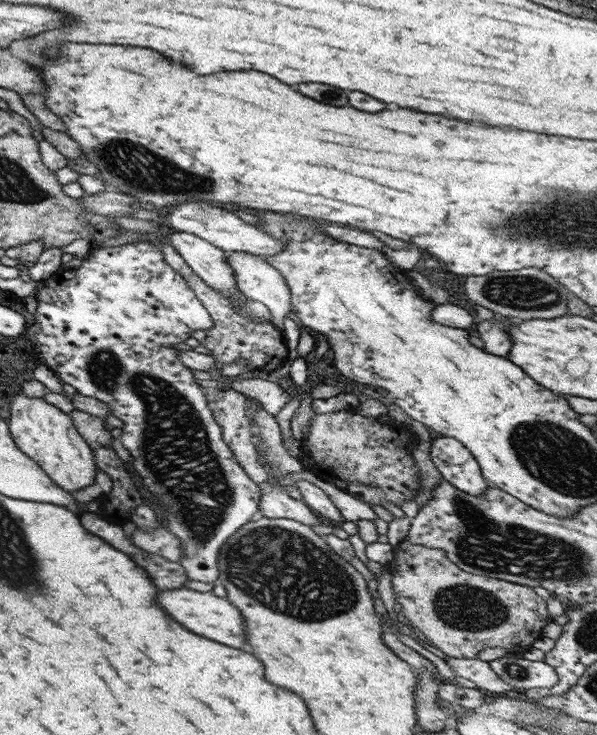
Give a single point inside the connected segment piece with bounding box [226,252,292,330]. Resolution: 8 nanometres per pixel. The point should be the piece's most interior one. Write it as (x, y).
(258, 280)

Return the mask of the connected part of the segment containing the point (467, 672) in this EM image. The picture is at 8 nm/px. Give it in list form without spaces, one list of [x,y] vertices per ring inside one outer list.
[[[446,657],[444,660],[456,675],[475,682],[477,688],[480,688],[482,691],[487,691],[488,694],[506,693],[513,689],[512,685],[504,682],[504,680],[490,668],[489,662],[478,658],[458,659]]]

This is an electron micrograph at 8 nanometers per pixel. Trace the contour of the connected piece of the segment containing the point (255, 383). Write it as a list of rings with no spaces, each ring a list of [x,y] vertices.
[[[260,377],[233,381],[231,387],[249,398],[256,399],[261,407],[274,417],[293,398],[291,392],[284,390],[276,382]]]

